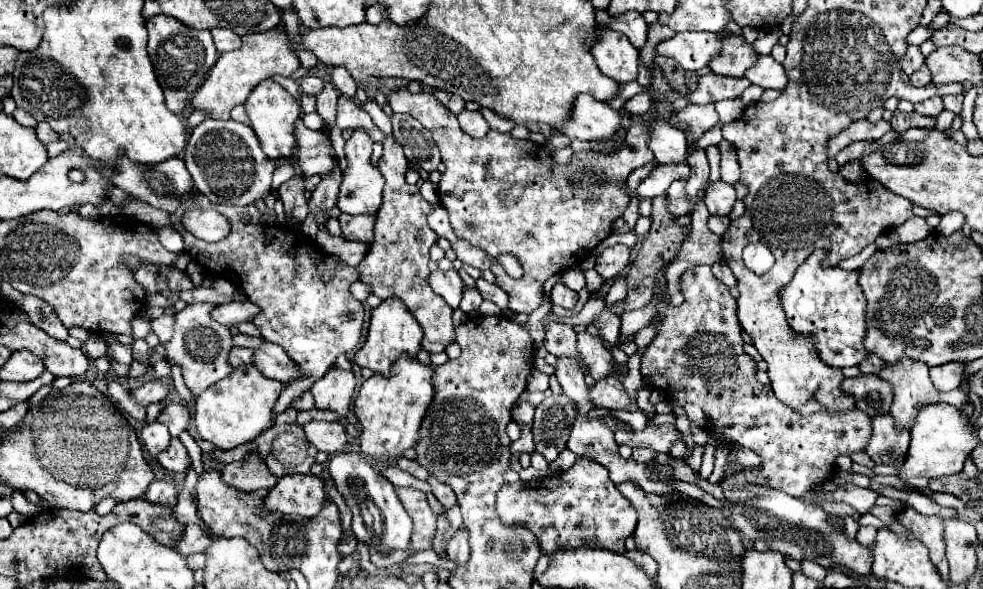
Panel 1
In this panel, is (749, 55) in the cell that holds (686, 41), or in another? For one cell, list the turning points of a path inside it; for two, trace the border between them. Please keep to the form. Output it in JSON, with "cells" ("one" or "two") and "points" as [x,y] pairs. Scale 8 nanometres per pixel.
{"cells":"two","points":[[710,67],[710,63],[714,61],[716,57],[719,57],[719,54],[722,54],[722,49],[724,46],[722,33]]}

